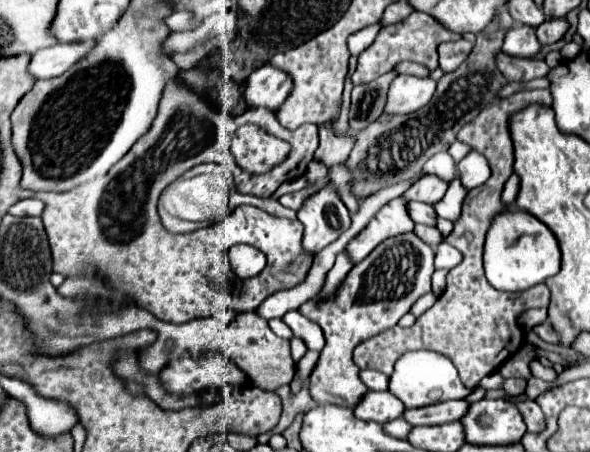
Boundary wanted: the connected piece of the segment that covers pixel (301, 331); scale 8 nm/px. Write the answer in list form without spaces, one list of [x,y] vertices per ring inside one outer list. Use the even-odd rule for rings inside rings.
[[[289,310],[285,316],[283,316],[283,322],[293,330],[293,334],[297,338],[301,338],[305,342],[305,346],[309,350],[321,350],[323,344],[325,344],[325,338],[323,338],[323,332],[321,328],[307,320],[299,310]]]

